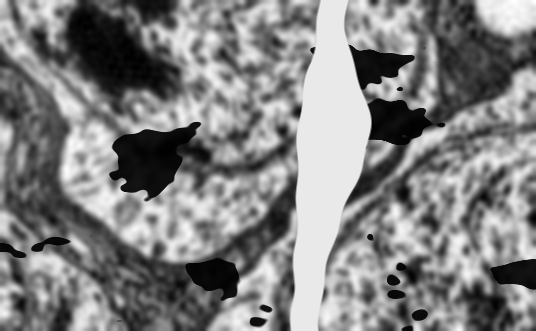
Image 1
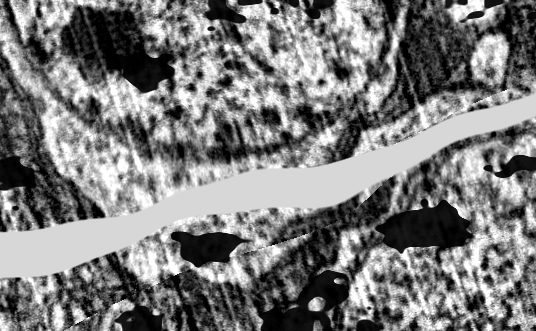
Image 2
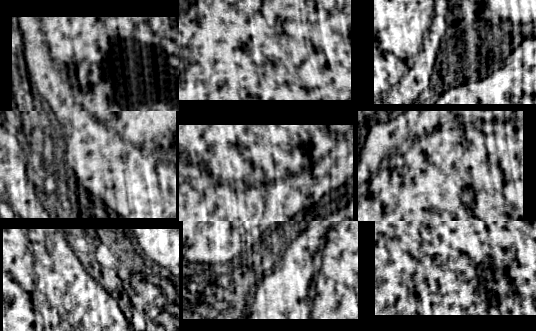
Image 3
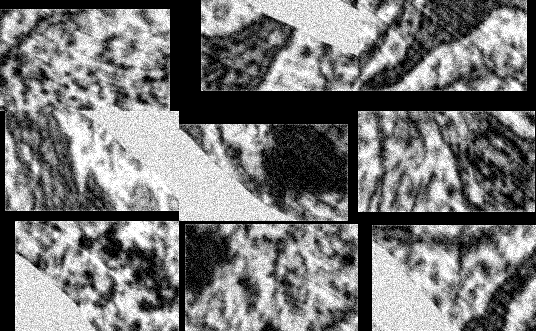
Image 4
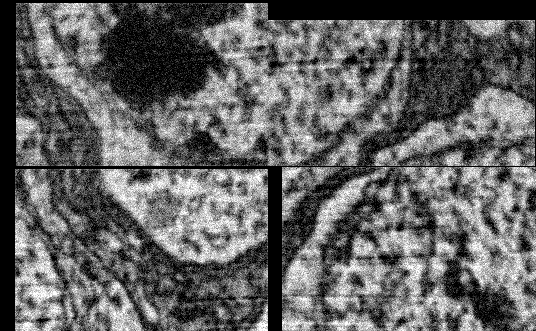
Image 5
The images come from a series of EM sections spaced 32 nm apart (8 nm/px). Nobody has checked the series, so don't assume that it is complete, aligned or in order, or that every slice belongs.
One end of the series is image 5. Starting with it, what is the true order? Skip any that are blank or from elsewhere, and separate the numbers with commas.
5, 4, 1, 3, 2

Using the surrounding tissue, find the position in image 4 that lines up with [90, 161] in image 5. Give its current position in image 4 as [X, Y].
[66, 168]

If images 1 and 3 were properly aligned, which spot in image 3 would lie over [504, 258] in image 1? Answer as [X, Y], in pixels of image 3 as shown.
[517, 238]

